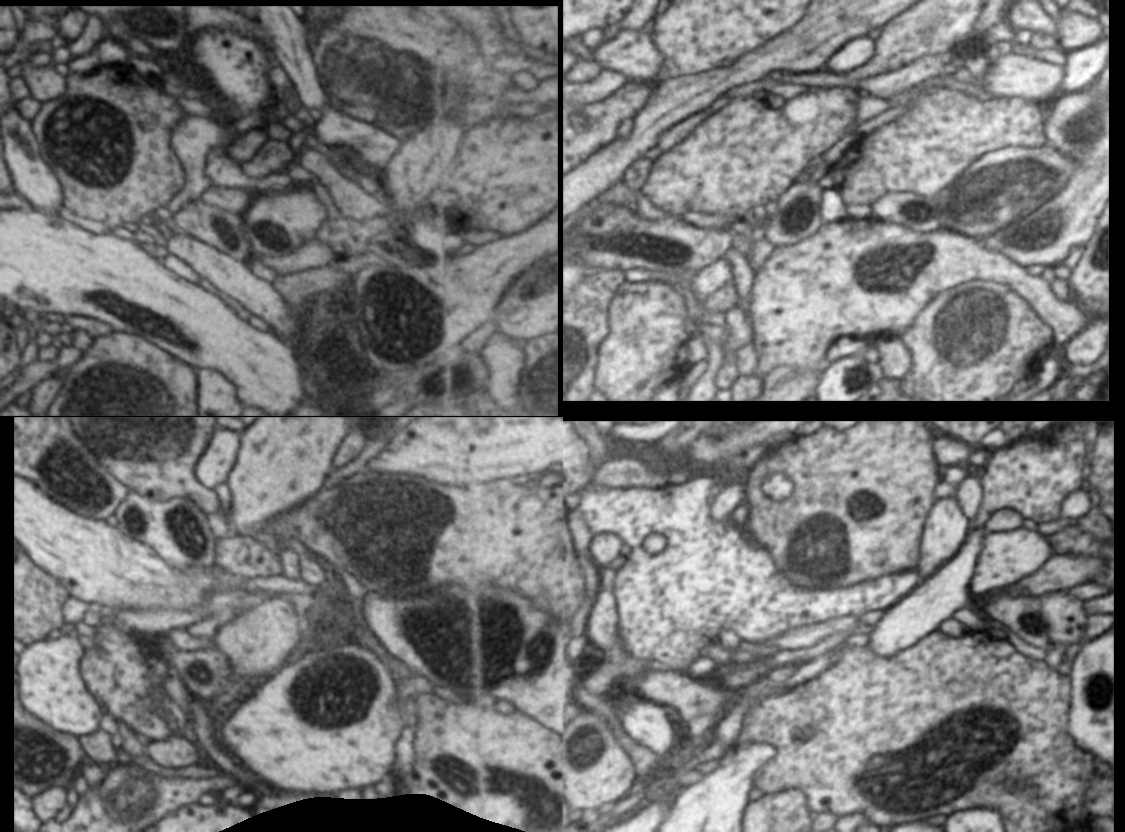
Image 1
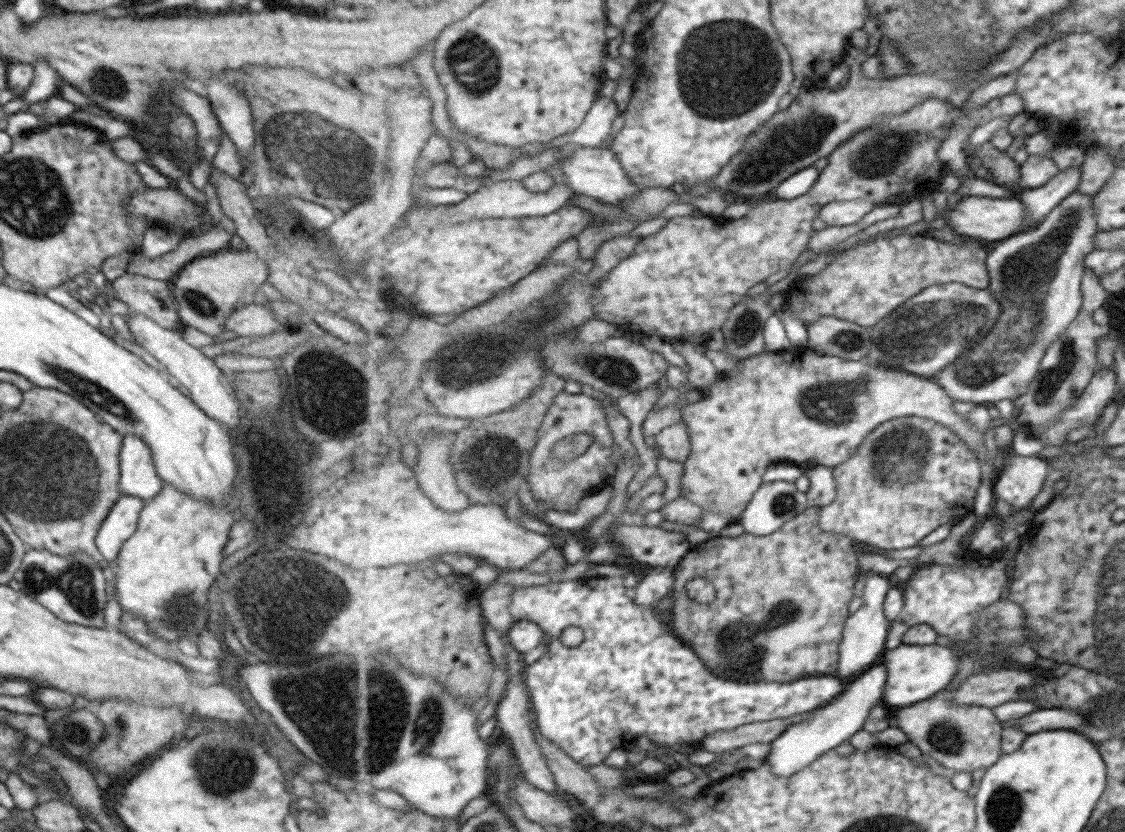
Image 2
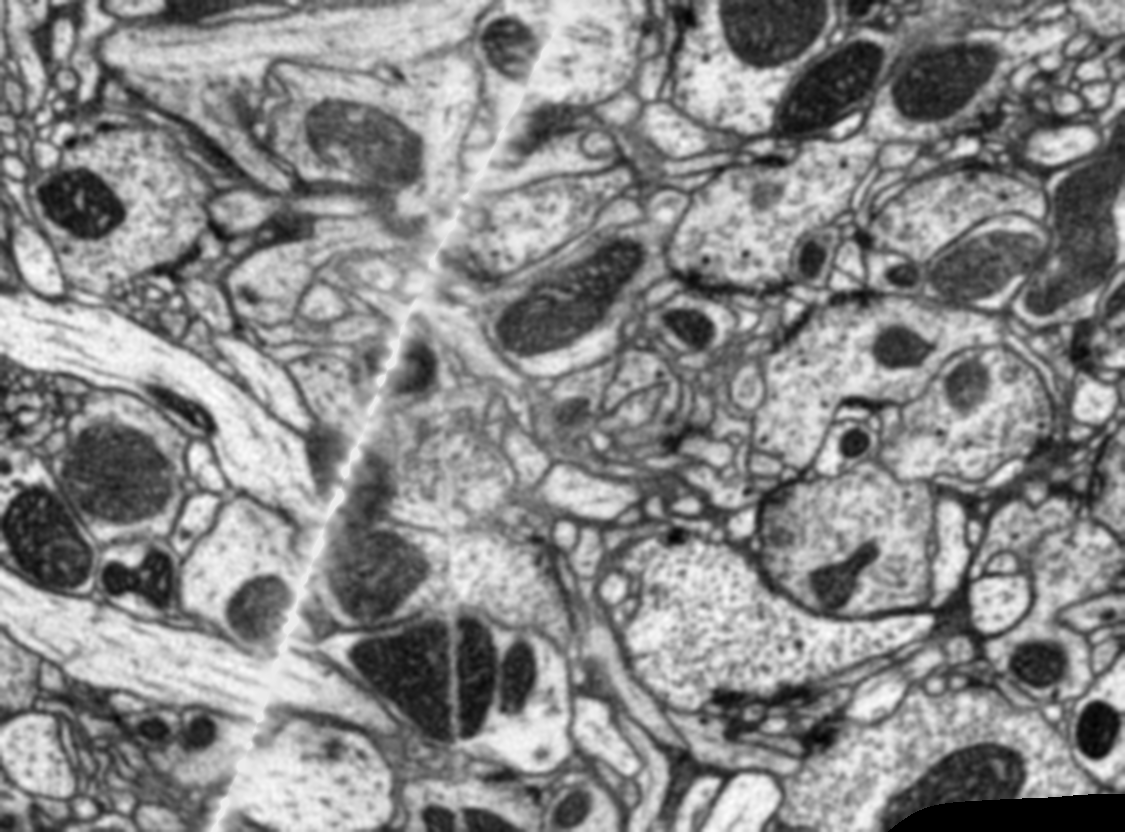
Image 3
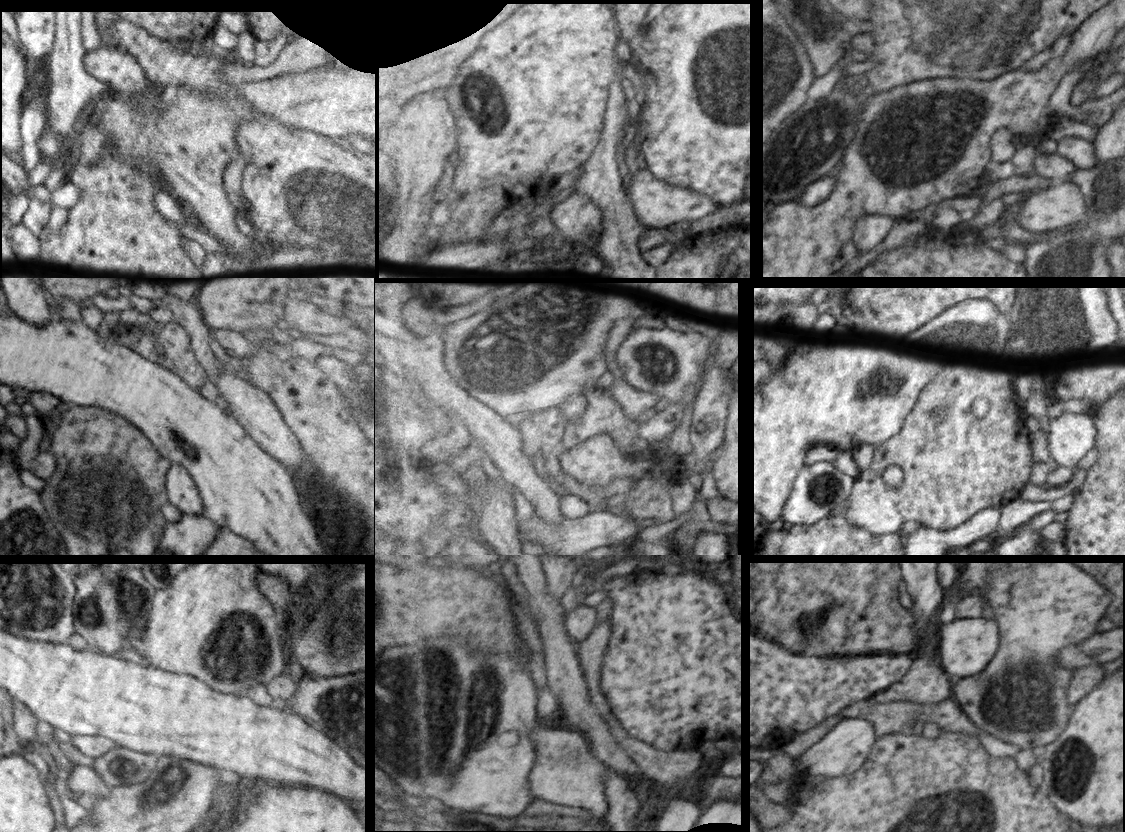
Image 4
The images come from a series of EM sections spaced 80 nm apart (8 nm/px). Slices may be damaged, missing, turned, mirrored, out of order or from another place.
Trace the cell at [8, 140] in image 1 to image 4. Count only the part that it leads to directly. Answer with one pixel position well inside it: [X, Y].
[24, 294]

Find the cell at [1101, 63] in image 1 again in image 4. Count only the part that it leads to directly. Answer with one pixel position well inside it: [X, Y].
[1114, 141]

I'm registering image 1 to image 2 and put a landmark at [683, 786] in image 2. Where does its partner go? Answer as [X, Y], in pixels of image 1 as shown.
[775, 686]

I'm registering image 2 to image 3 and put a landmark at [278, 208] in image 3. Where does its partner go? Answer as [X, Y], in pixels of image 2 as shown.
[227, 215]

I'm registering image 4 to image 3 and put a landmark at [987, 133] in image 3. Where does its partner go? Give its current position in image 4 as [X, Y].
[965, 197]

